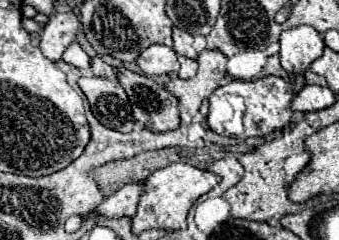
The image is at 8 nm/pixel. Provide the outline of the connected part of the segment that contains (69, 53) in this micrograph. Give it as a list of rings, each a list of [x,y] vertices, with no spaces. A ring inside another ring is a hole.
[[[71,43],[71,45],[67,47],[67,51],[63,53],[63,61],[65,61],[65,63],[71,63],[71,65],[75,65],[75,67],[79,67],[79,69],[87,69],[91,59],[89,59],[89,55],[81,49],[79,43]]]

